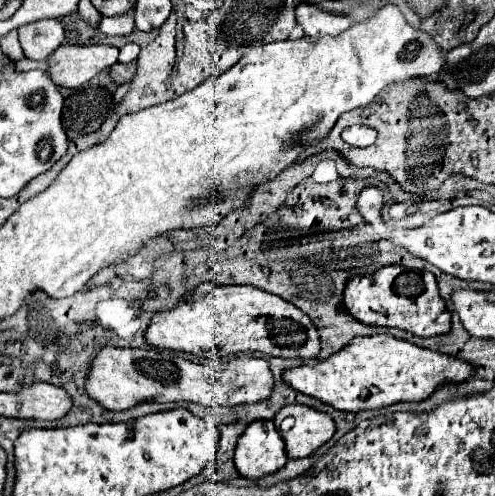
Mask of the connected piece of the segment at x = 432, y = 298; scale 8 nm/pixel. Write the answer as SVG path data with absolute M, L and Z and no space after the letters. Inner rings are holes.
M399 264L383 266L371 276L351 276L345 284L343 304L347 312L363 324L401 328L421 338L445 334L451 328L451 314L439 296L435 276L431 272L409 270Z

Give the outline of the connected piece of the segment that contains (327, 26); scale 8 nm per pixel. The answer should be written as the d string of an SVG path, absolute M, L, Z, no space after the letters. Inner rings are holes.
M299 4L297 6L297 22L303 26L305 34L311 38L321 36L337 36L351 26L349 14L325 12L315 4Z

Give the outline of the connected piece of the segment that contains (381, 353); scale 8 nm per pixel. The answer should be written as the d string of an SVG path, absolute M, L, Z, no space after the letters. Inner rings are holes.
M391 334L355 336L341 352L315 366L297 366L283 370L283 382L293 390L319 398L337 410L361 412L391 406L395 402L415 402L427 398L443 382L463 382L471 366L453 356L433 352Z

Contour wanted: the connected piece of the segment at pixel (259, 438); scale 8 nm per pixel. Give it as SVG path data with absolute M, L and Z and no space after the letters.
M255 420L247 424L245 432L237 438L235 468L241 476L257 480L277 472L285 462L285 444L273 420Z

